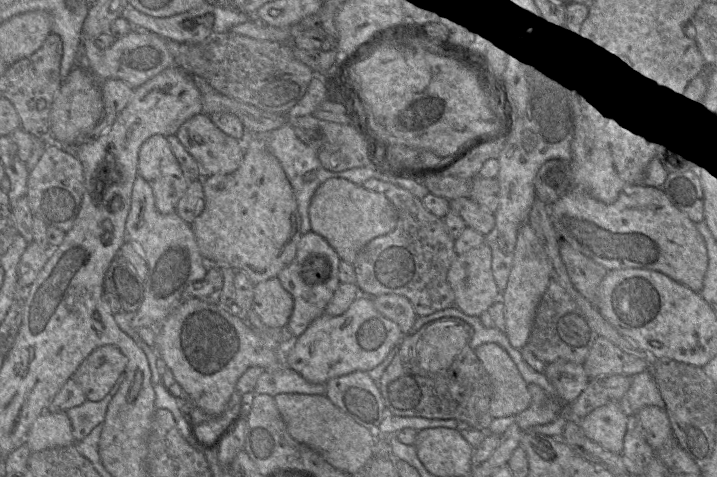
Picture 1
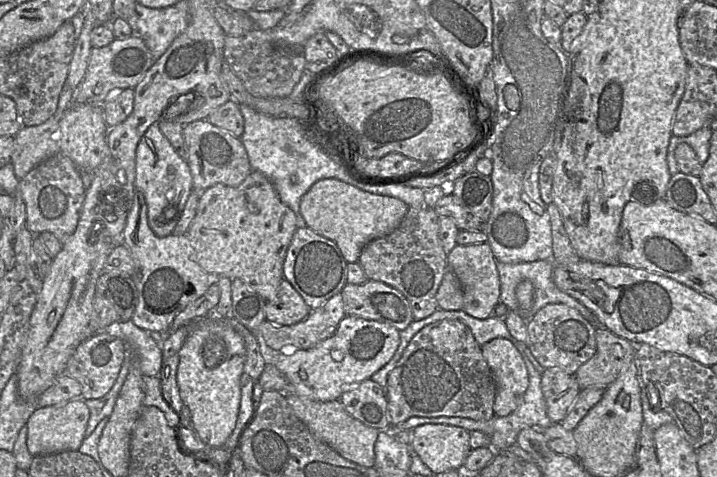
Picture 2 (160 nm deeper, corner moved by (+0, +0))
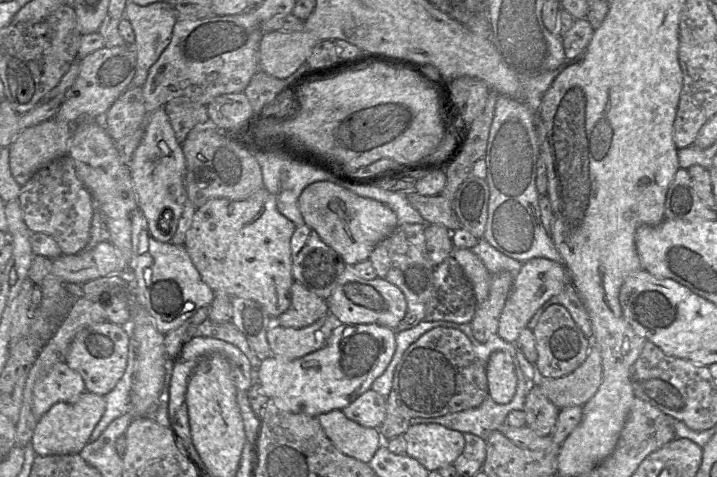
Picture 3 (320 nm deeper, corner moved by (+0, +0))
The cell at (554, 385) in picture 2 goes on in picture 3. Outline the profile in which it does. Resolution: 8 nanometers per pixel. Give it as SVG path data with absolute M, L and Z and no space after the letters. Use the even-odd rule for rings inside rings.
M534 385L526 396L523 411L526 414L526 426L539 436L548 436L556 424L560 410L538 385Z

